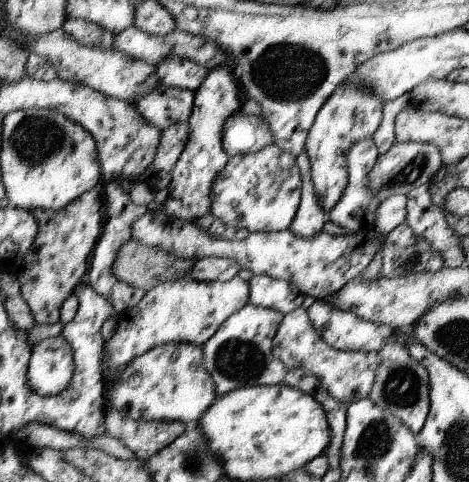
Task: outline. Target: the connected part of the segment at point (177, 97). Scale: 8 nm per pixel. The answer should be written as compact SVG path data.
M159 82L158 86L148 96L137 101L135 106L150 126L156 126L161 131L176 122L186 123L189 120L195 96L196 91L167 87Z

